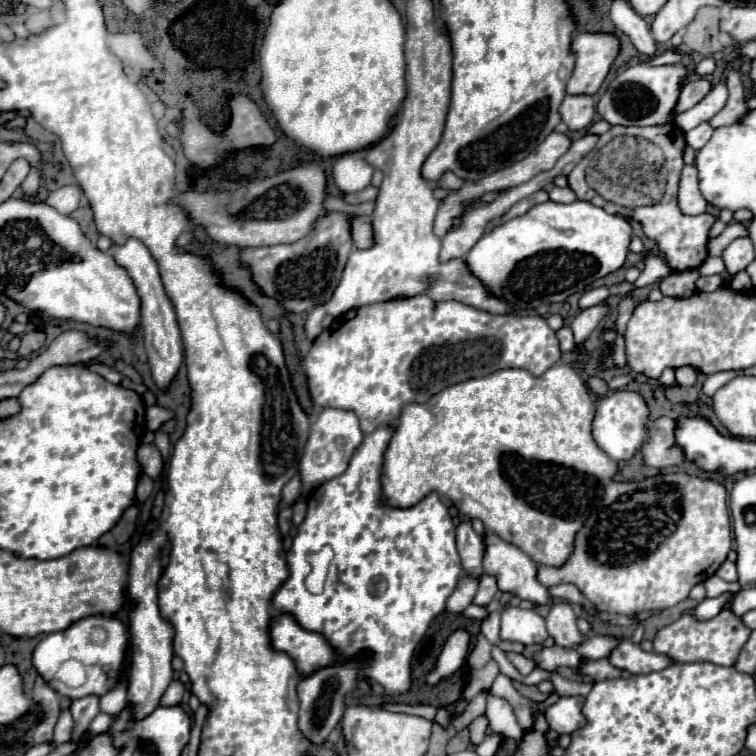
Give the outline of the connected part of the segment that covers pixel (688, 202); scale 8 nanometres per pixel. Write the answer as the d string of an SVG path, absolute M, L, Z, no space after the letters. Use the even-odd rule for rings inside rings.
M684 165L682 169L678 205L684 215L702 215L708 211L708 201L698 189L698 169L694 165Z

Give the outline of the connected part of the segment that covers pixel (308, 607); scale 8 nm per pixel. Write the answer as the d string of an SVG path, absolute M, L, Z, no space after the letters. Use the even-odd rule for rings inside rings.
M378 427L374 433L366 435L360 447L354 451L348 469L312 491L312 497L308 497L308 513L298 527L292 549L288 551L290 577L272 597L272 609L276 611L276 615L292 615L302 629L324 635L328 645L336 651L336 659L332 665L316 669L310 675L300 675L298 681L300 729L314 743L322 743L324 739L328 739L330 731L338 725L346 709L348 695L356 689L358 681L376 681L384 687L386 693L404 693L412 685L410 663L414 649L424 639L434 617L446 609L446 599L454 591L462 571L454 541L452 517L434 491L426 495L420 503L404 509L392 507L384 501L382 463L392 433L392 427ZM324 543L332 545L334 549L334 565L330 567L324 593L310 595L304 587L306 573L300 569L300 565L304 563L308 551L322 549Z

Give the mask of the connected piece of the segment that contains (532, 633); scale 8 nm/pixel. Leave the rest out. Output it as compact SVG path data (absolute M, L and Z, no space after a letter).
M506 607L502 611L500 639L516 641L524 645L538 645L548 637L544 619L532 609Z

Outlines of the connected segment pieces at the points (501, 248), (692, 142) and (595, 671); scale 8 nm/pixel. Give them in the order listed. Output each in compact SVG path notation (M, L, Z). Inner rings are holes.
M546 201L530 209L530 213L508 221L482 235L482 239L466 255L470 271L498 297L508 299L518 311L526 313L536 309L540 303L566 301L570 295L584 291L592 281L618 271L624 265L628 247L632 241L632 227L622 215L610 215L602 207L586 201L574 201L568 205Z
M700 123L698 127L694 127L692 131L686 133L686 145L692 147L694 151L700 151L708 143L710 137L712 137L710 123Z
M596 659L590 661L586 667L580 669L582 675L590 675L594 681L602 681L602 679L616 679L620 677L620 669L614 669L606 659Z

